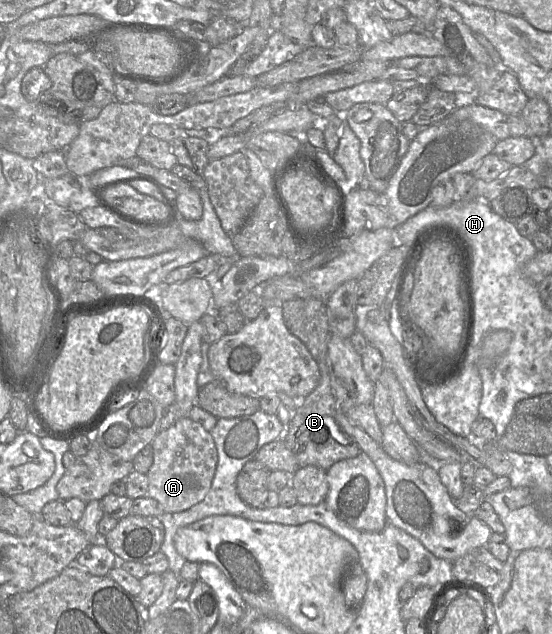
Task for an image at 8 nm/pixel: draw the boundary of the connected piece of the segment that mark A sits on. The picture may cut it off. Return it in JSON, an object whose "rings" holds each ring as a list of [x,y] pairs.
{"rings":[[[188,416],[160,431],[151,443],[153,463],[147,472],[147,496],[155,499],[163,512],[182,512],[201,502],[210,490],[218,452],[210,432]]]}

